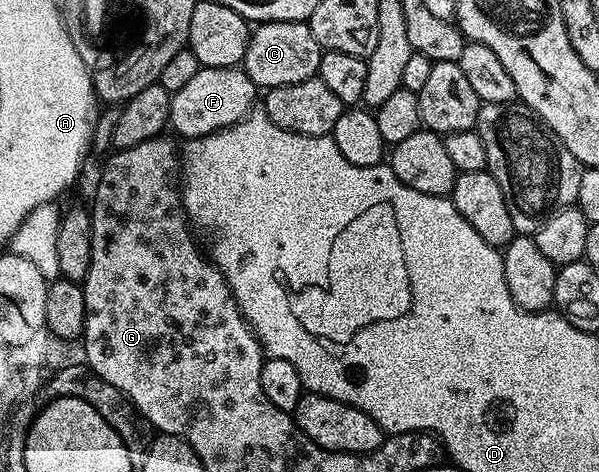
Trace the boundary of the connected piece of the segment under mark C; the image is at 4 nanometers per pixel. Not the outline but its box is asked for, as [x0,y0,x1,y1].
[243,20,322,89]

